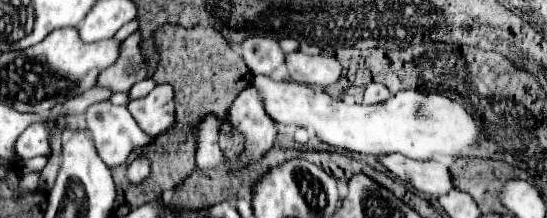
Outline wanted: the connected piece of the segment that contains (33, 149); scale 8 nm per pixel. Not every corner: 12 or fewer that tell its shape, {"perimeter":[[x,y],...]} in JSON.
{"perimeter":[[32,124],[18,140],[20,160],[51,156],[48,130]]}

